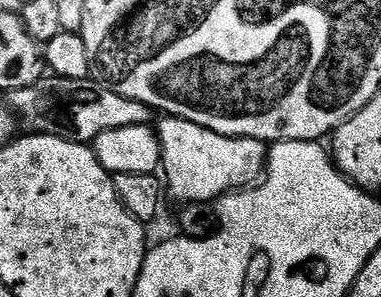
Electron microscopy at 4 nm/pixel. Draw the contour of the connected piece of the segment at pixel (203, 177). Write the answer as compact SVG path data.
M174 116L157 123L156 133L162 145L161 173L164 186L178 204L213 203L224 194L249 187L263 177L266 168L267 143L255 138L229 138L212 132L188 118Z

